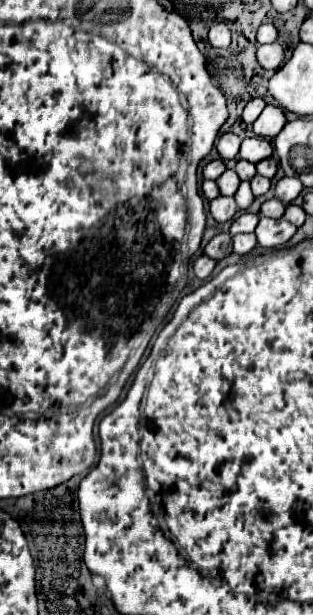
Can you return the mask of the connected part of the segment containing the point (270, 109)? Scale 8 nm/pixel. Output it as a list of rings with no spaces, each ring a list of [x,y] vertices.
[[[267,104],[263,108],[263,112],[259,114],[259,118],[253,122],[253,132],[257,136],[263,136],[263,138],[275,138],[283,126],[285,126],[285,114],[279,106],[271,106]]]

